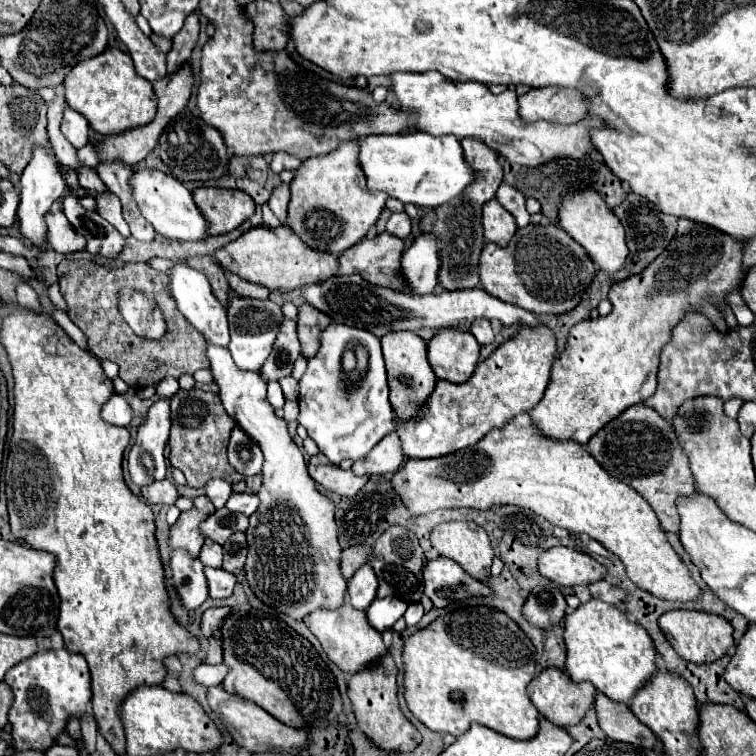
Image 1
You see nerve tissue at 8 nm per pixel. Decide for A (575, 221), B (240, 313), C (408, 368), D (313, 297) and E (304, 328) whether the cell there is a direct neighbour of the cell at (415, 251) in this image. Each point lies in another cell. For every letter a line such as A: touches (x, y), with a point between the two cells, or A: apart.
A: apart
B: apart
C: apart
D: touches (420, 294)
E: apart

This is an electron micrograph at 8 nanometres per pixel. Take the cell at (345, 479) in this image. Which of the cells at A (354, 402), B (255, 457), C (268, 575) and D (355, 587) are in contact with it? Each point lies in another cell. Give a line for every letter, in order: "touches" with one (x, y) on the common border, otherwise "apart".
A: touches (328, 459)
B: apart
C: touches (310, 475)
D: apart

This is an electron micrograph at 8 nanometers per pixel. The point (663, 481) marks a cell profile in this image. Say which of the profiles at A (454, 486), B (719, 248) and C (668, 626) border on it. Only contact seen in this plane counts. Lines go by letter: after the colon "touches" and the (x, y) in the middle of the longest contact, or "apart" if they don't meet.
A: touches (627, 485)
B: touches (613, 419)
C: apart

